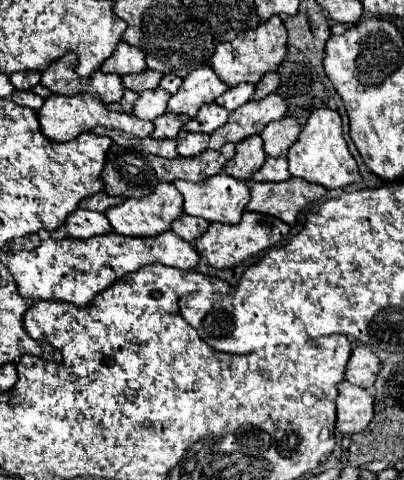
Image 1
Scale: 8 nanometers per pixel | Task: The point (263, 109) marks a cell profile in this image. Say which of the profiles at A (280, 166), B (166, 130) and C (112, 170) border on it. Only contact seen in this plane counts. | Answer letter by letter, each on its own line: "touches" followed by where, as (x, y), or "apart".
A: apart
B: apart
C: touches (222, 145)

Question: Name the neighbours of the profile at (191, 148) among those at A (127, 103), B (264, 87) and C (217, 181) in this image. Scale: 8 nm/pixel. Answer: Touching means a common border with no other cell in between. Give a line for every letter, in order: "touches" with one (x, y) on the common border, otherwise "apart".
A: apart
B: apart
C: apart

